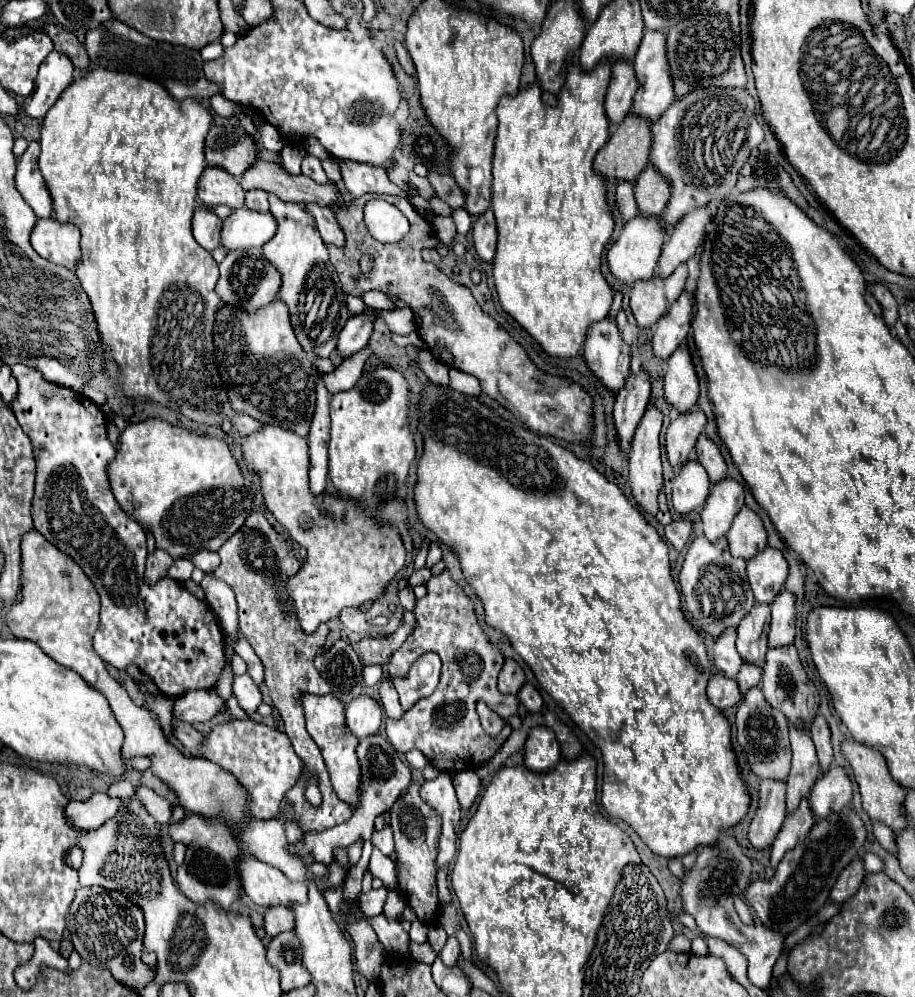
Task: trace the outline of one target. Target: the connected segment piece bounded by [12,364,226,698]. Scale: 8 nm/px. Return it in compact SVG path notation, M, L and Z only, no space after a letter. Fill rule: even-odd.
M14 364L12 374L18 382L18 398L12 410L22 430L30 436L36 456L36 494L32 500L34 528L60 552L76 560L76 564L84 570L100 594L100 626L94 634L94 650L102 656L104 662L120 670L124 670L128 664L136 664L168 698L184 696L188 690L216 688L222 668L226 666L226 636L206 602L186 592L176 580L162 578L154 586L144 584L142 576L148 556L146 534L142 526L138 526L124 510L120 510L112 496L106 464L114 458L116 448L108 440L104 412L94 402L82 398L78 392L46 382L38 370Z

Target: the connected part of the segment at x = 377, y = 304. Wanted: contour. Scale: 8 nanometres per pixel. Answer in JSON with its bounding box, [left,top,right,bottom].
[362,290,394,310]

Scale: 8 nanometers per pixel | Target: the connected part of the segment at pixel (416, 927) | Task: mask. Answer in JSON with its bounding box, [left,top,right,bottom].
[409,920,429,943]

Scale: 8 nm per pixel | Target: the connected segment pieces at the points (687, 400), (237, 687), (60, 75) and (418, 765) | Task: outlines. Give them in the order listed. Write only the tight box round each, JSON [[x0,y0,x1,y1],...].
[[664,348,698,414],[232,674,262,714],[22,50,74,118],[405,750,429,770]]

